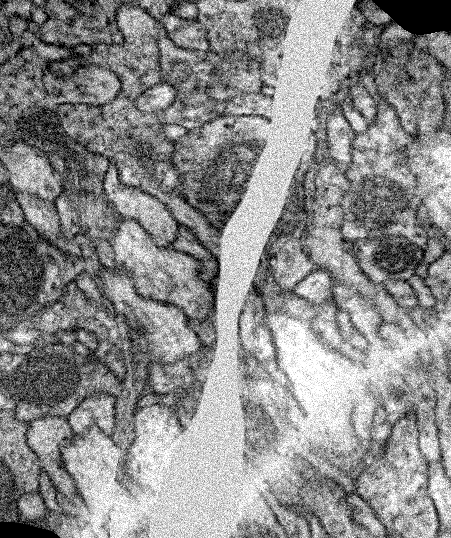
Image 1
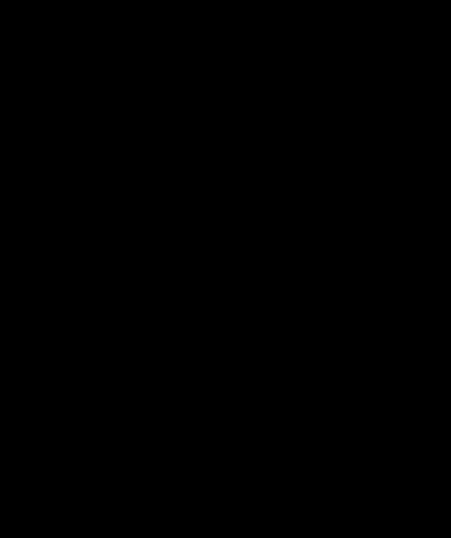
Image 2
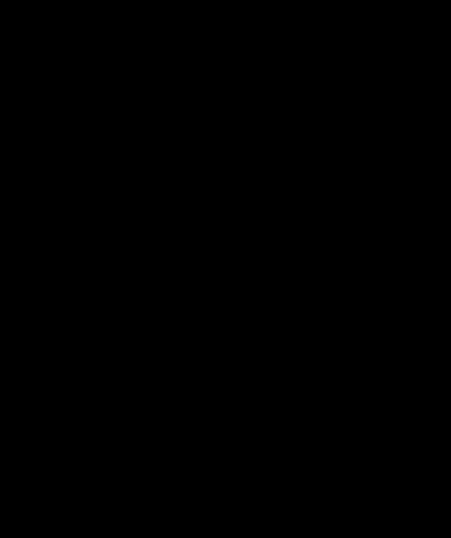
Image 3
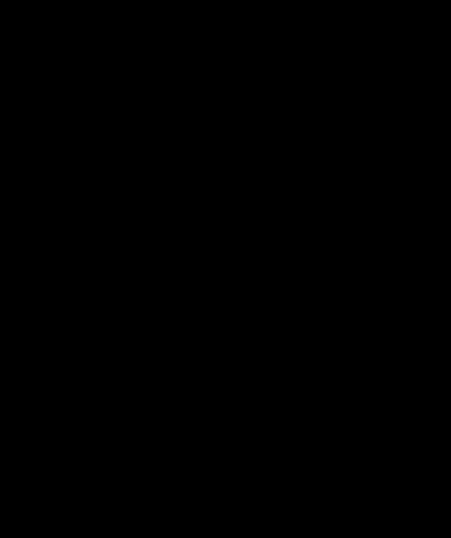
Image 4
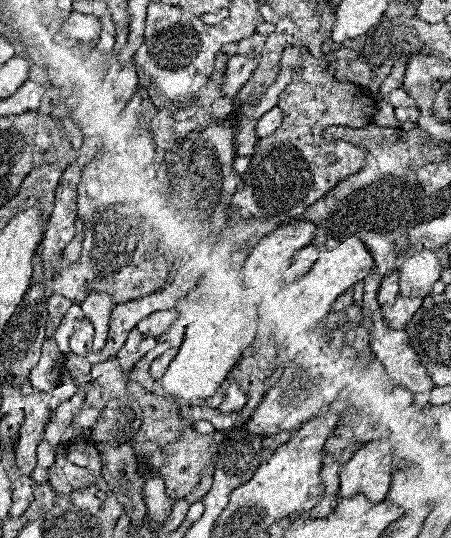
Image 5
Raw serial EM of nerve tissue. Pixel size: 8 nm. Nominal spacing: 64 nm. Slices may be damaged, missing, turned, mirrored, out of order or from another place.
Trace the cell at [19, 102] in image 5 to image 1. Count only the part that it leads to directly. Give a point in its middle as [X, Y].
[432, 40]

